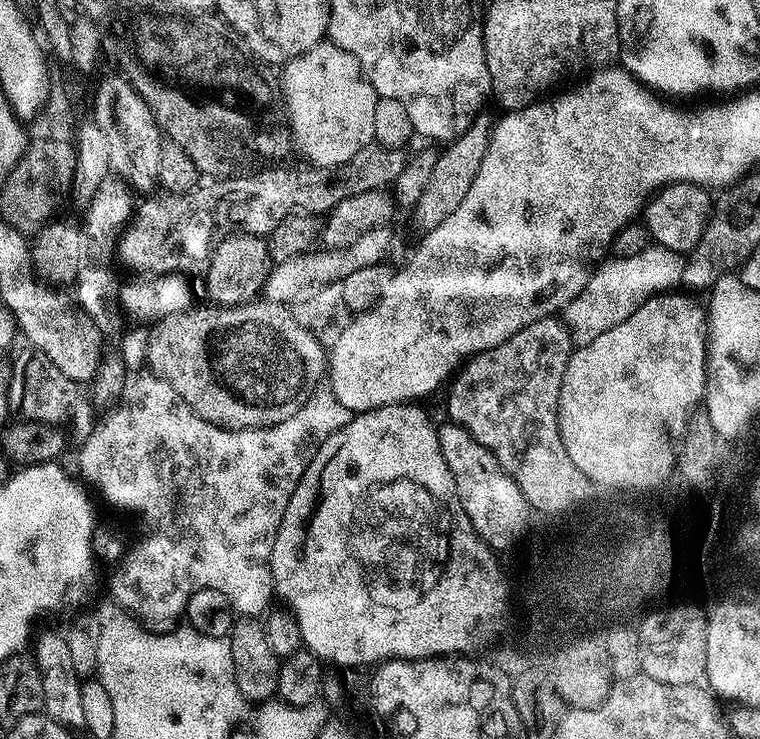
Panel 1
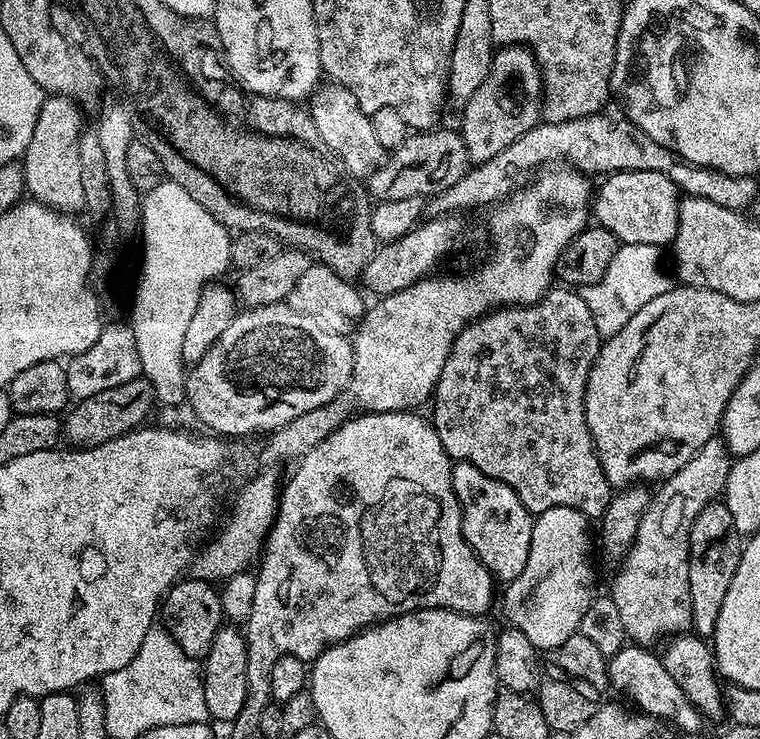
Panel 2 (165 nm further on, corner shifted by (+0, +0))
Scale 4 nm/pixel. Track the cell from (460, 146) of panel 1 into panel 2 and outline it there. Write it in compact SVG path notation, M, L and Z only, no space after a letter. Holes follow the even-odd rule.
M523 46L497 47L492 54L486 82L482 82L482 86L478 86L478 90L474 90L462 106L464 117L460 120L458 131L466 144L469 161L473 165L489 161L541 123L543 99L544 78L532 51Z

